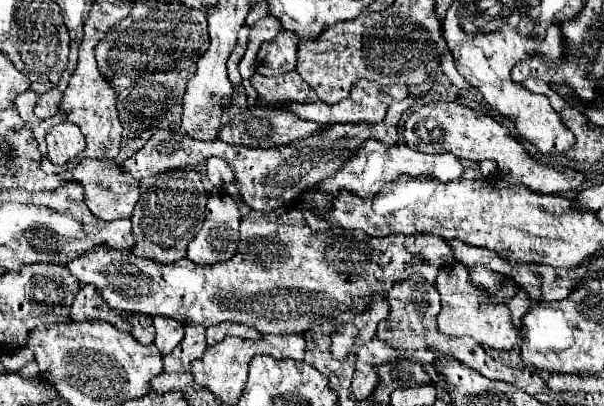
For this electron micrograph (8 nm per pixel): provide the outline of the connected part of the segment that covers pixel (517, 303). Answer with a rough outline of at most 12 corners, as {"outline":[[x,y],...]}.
{"outline":[[525,288],[509,300],[513,324],[521,326],[521,316],[533,306]]}

